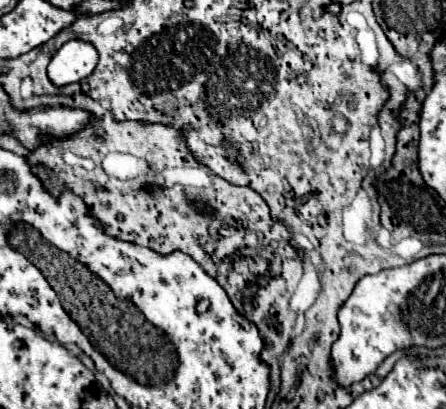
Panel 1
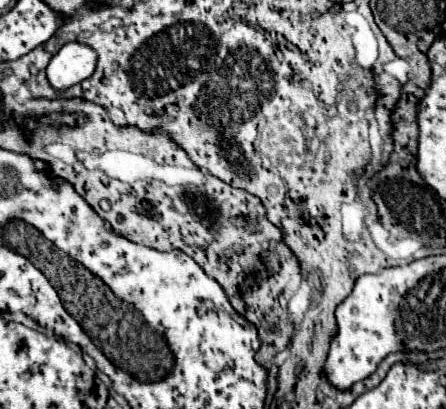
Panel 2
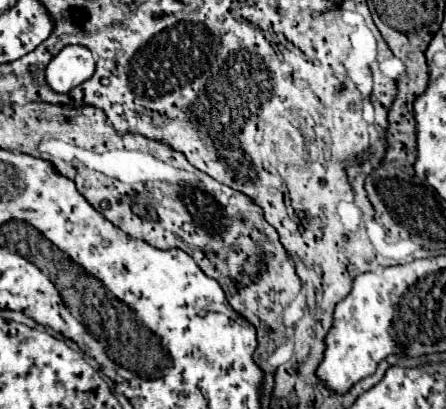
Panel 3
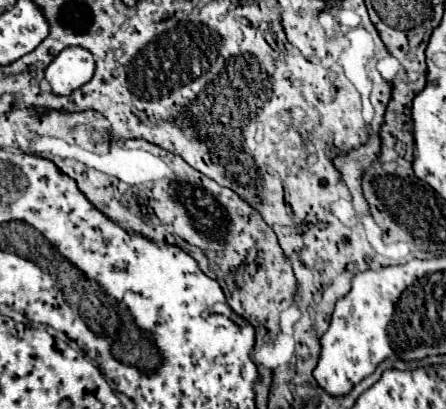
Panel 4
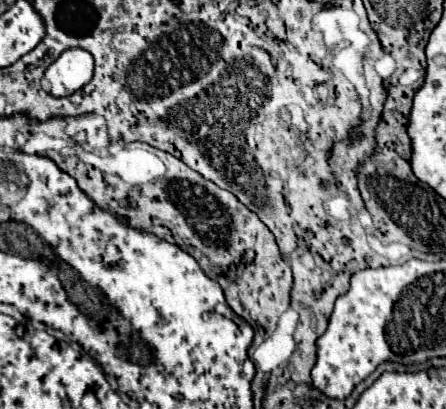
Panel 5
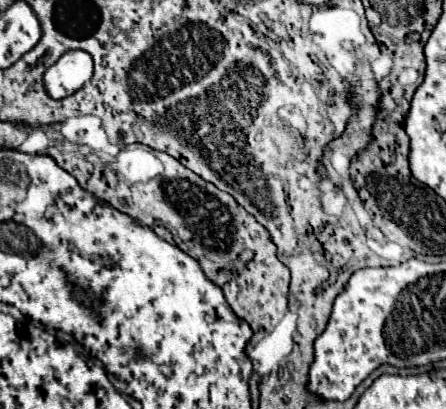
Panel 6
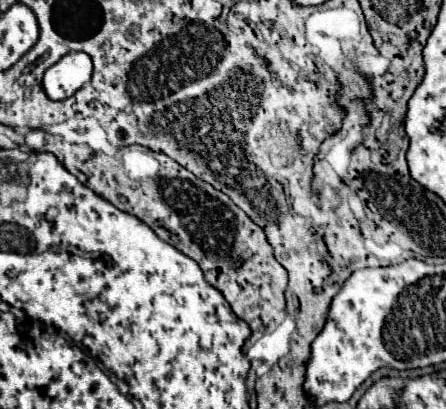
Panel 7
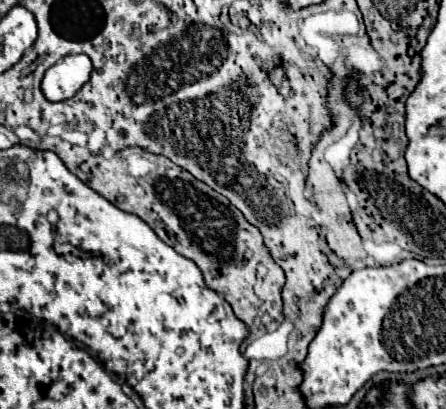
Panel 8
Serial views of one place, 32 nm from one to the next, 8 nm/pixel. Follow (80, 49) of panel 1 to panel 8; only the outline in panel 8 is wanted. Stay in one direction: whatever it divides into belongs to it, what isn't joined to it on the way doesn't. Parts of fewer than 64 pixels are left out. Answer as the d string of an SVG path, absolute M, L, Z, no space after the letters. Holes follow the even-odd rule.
M68 54L44 74L44 98L48 102L62 102L72 98L90 80L90 72L92 62L86 54Z

